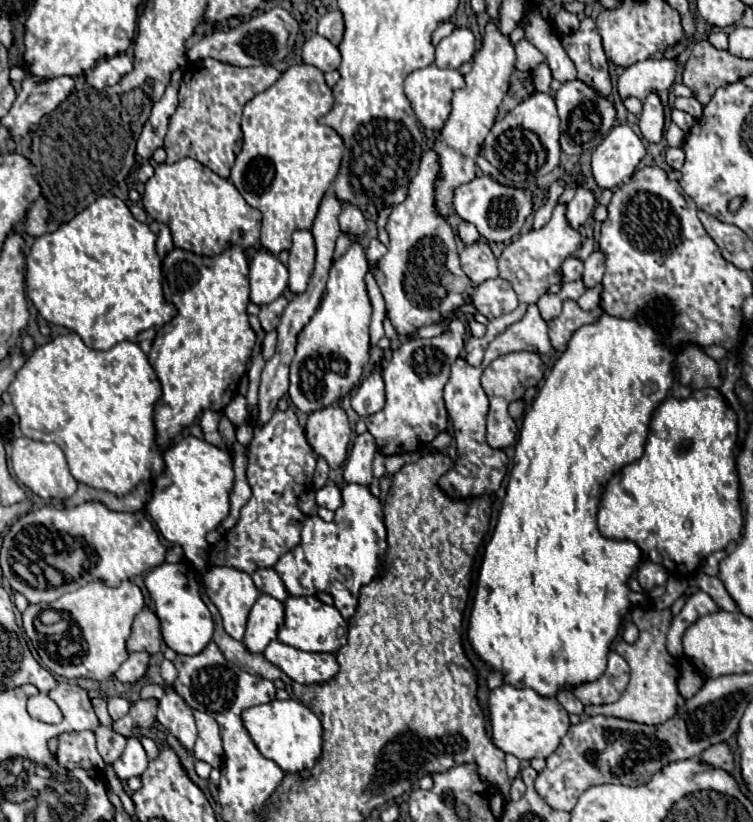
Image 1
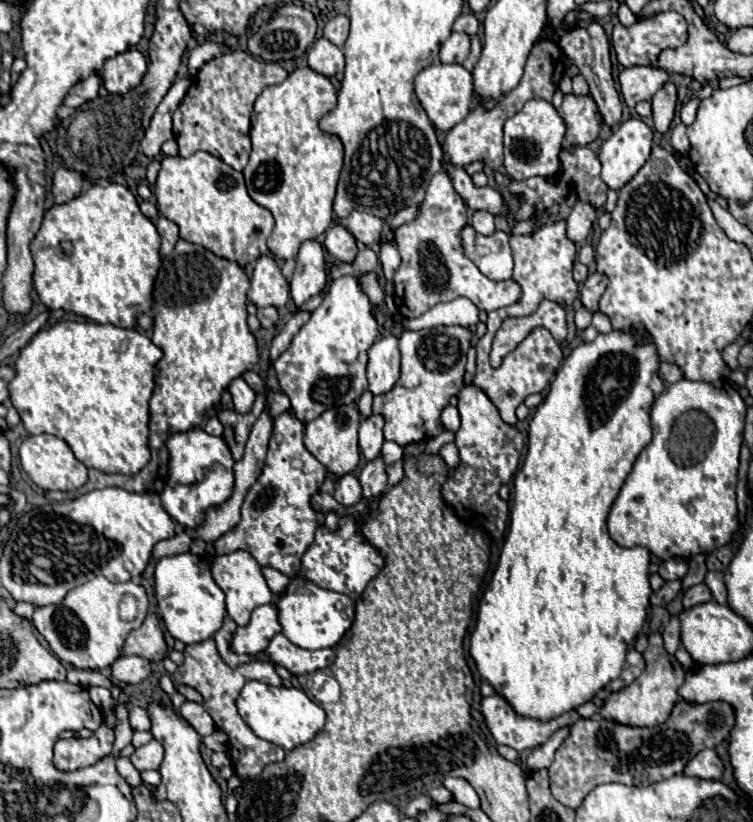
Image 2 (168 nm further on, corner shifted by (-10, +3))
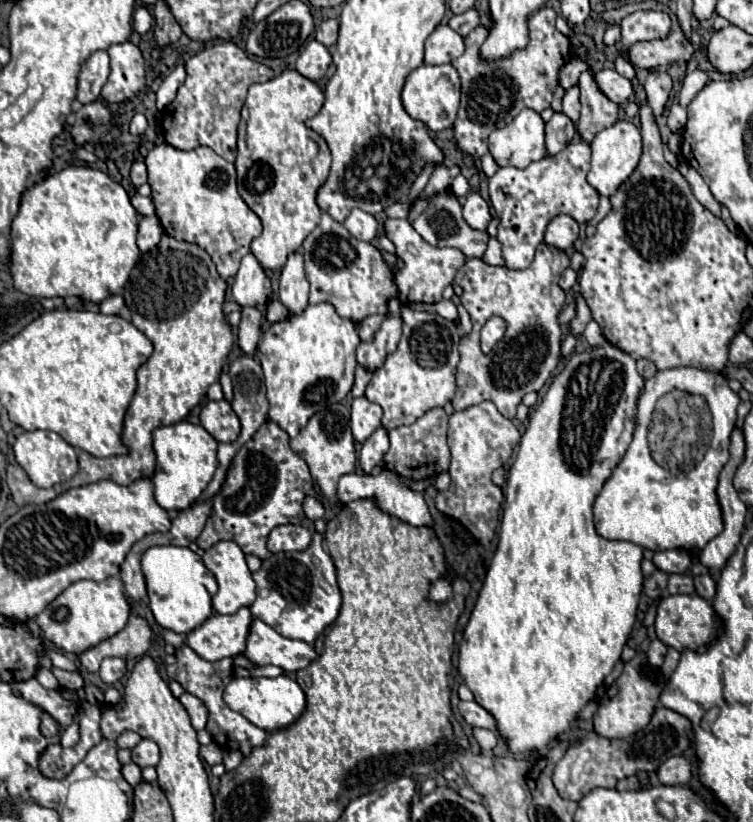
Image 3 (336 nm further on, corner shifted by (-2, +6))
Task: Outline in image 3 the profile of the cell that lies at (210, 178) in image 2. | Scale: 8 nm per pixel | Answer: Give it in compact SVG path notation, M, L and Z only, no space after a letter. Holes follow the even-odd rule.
M162 143L148 151L146 167L156 215L166 235L202 247L212 257L218 275L224 281L230 281L240 267L240 259L250 253L250 241L262 233L258 215L236 191L234 165L210 147L180 151L168 143Z

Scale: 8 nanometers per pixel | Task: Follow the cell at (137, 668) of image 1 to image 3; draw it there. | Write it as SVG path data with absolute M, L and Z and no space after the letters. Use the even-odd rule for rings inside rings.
M108 657L100 663L100 679L108 685L116 683L122 679L122 675L126 673L126 661L124 659L118 659L118 657Z

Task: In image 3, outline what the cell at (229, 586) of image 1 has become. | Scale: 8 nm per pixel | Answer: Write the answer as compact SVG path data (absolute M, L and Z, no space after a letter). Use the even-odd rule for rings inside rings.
M218 541L216 545L212 545L210 549L204 551L202 559L204 559L204 565L214 573L214 577L218 581L218 593L212 597L212 607L216 609L216 613L230 615L230 613L236 613L240 607L250 607L254 603L256 585L254 585L248 565L246 565L244 553L234 541Z

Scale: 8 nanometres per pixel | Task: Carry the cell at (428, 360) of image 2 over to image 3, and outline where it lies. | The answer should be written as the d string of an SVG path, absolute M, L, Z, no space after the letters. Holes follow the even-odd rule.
M410 307L402 309L404 333L398 349L386 357L384 365L374 371L372 381L366 387L366 397L384 409L382 425L392 431L400 425L412 425L426 411L434 407L444 407L452 401L456 393L454 373L458 367L458 341L456 323L430 315L424 311L414 311Z

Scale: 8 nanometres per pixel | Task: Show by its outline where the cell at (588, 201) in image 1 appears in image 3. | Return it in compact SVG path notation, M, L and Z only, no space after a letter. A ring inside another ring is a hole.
M568 215L554 217L544 235L546 245L562 249L562 251L566 251L570 245L574 245L576 239L578 239L578 223Z

